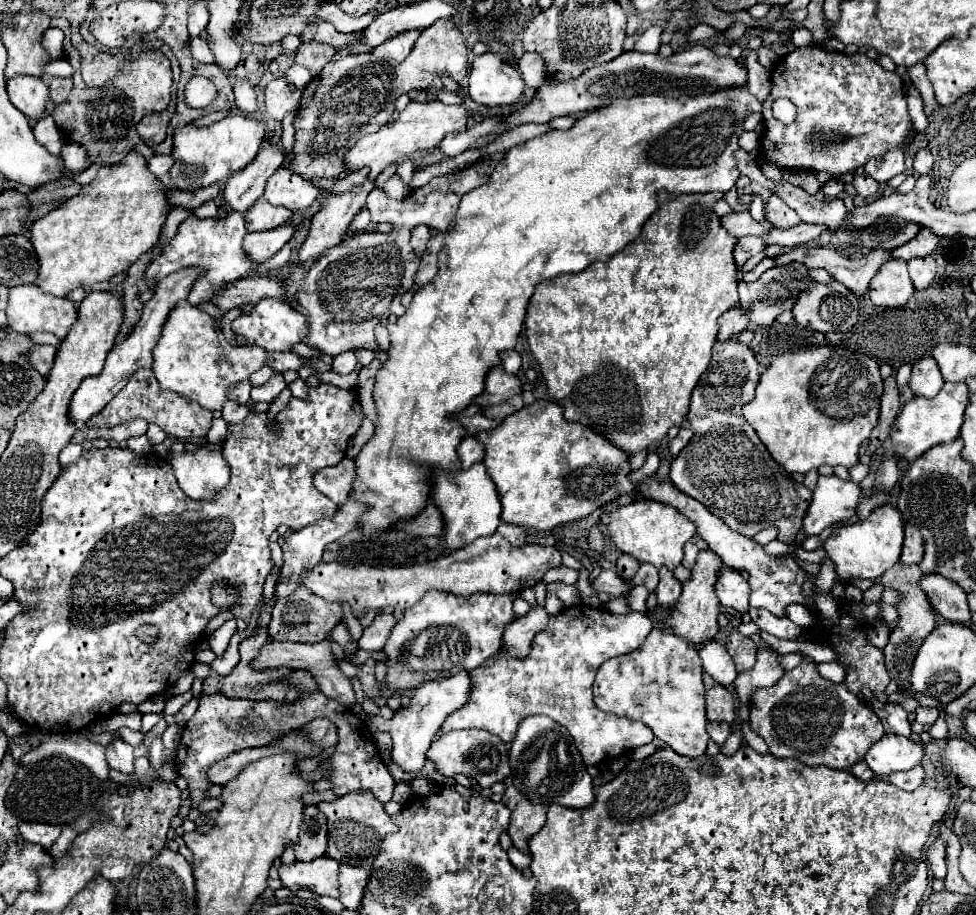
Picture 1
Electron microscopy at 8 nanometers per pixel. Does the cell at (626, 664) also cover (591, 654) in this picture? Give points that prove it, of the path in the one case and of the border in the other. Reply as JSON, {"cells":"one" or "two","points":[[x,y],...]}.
{"cells":"two","points":[[655,626],[653,631],[646,637],[641,649],[606,661],[598,669],[593,684],[593,700],[602,711],[633,719]]}

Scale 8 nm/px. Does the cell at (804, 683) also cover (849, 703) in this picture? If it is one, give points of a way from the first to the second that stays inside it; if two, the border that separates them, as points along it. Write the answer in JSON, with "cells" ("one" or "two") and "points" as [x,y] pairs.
{"cells":"one","points":[[816,678],[842,693],[850,701]]}

